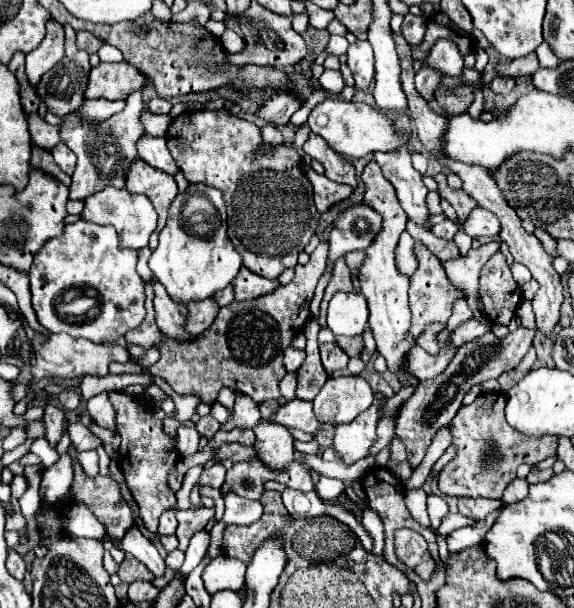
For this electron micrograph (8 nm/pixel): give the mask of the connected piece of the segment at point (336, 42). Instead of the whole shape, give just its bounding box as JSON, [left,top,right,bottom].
[315,36,348,65]

